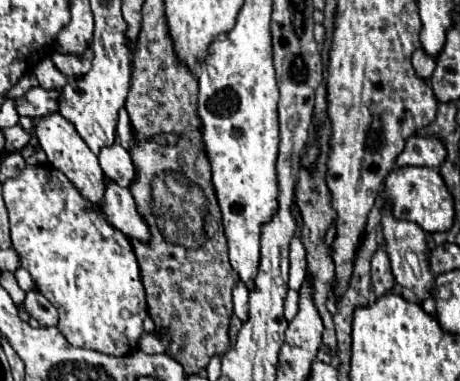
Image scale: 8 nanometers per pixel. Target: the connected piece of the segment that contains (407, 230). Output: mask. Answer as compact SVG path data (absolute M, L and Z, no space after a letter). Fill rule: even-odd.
M383 209L383 233L385 233L385 249L391 261L391 269L395 275L395 281L403 287L409 287L415 291L419 301L423 301L431 287L435 275L429 269L427 261L427 239L425 231L419 225L413 225L411 221L397 221L389 209ZM413 251L419 257L421 263L421 277L415 277L413 269L405 261L405 253Z

